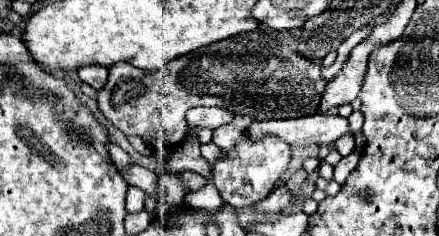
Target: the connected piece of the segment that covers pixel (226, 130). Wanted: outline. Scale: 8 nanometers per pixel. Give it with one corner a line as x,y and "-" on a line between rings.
235,116
229,126
221,126
213,130
213,142
225,150
225,158
215,162
213,168
213,182
223,198
225,204
243,208
261,202
267,198
267,194
273,190
275,182
283,178
287,164
291,160
291,146
285,146
285,142
279,142
277,138
267,138
263,142
247,142
243,128
247,128
253,122
251,116

